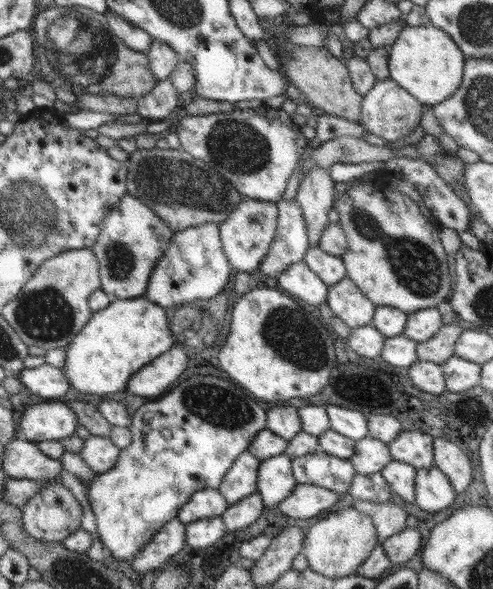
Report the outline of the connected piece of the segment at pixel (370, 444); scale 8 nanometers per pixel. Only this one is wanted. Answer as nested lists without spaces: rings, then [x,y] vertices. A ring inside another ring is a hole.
[[[368,436],[356,442],[355,453],[351,455],[349,461],[353,465],[353,468],[355,468],[357,474],[371,475],[371,473],[380,473],[385,468],[385,465],[391,463],[393,459],[391,458],[391,453],[389,452],[387,444]]]

